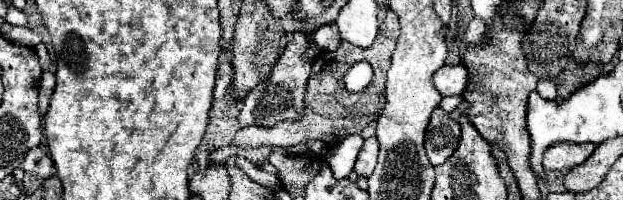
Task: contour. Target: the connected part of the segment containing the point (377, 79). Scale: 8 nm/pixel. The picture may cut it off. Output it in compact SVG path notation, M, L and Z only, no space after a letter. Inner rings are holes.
M378 28L378 36L372 46L368 48L358 48L352 46L350 42L342 40L338 50L320 50L318 56L314 58L312 74L308 78L306 86L306 98L304 98L304 116L302 120L290 120L290 122L278 122L276 126L270 128L260 128L260 126L246 126L236 132L236 138L232 144L236 146L280 146L280 148L292 148L300 142L308 140L322 140L326 146L336 146L342 142L342 138L350 134L360 134L362 128L378 118L378 114L384 110L384 82L382 74L386 74L386 54L392 54L392 50L386 50L386 42L382 42L382 30ZM356 62L368 62L374 70L372 82L366 86L364 92L348 92L344 86L344 76L348 68Z

